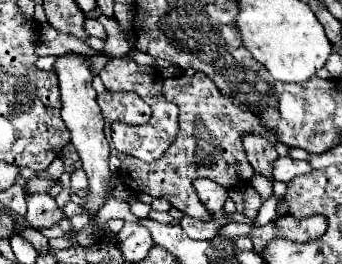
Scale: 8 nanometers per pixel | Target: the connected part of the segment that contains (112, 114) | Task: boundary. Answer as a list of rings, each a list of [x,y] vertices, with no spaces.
[[[105,91],[97,97],[97,103],[105,117],[105,137],[111,137],[111,123],[125,121],[129,125],[143,125],[149,115],[151,107],[143,103],[143,99],[135,97],[135,93],[111,93]]]

